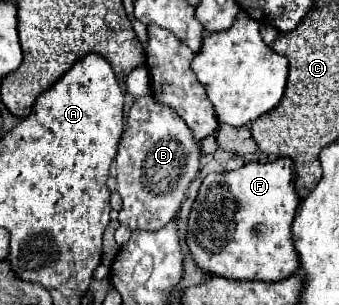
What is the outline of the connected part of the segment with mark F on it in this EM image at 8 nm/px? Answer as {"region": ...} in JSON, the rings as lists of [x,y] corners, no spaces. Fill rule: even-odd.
{"region":[[[286,157],[272,163],[246,163],[238,171],[210,173],[204,177],[188,217],[186,245],[196,265],[212,275],[234,281],[282,281],[298,269],[290,225],[300,199],[294,191],[294,163]]]}

